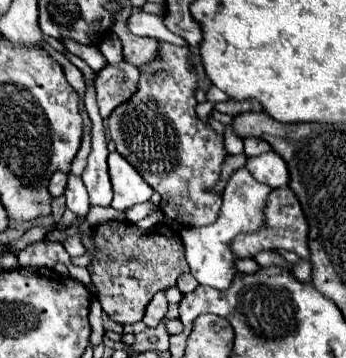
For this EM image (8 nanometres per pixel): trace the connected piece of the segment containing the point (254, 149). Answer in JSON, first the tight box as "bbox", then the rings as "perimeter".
{"bbox":[245,139,271,157],"perimeter":[[[245,139],[245,155],[253,157],[253,155],[261,155],[271,151],[271,145],[265,143],[263,139]]]}

